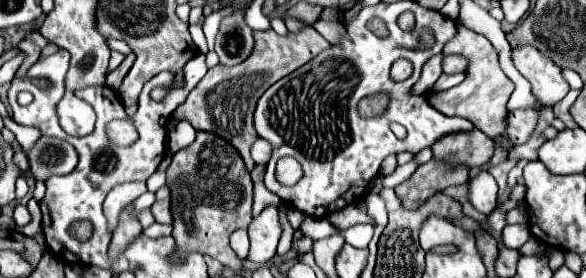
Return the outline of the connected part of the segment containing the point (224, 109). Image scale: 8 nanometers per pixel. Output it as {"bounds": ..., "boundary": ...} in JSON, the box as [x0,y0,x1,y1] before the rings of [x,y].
{"bounds":[171,28,331,172],"boundary":[[[305,28],[303,32],[297,32],[297,34],[289,32],[287,36],[279,36],[273,30],[255,32],[253,54],[237,66],[219,64],[211,68],[203,76],[203,80],[189,92],[187,100],[171,114],[171,122],[177,124],[181,120],[187,120],[195,130],[211,132],[225,138],[241,154],[247,170],[251,172],[255,168],[255,162],[249,156],[249,148],[257,140],[257,132],[253,130],[253,110],[255,110],[257,98],[271,84],[295,72],[311,58],[315,58],[319,52],[327,50],[329,46],[331,44],[315,28]]]}

